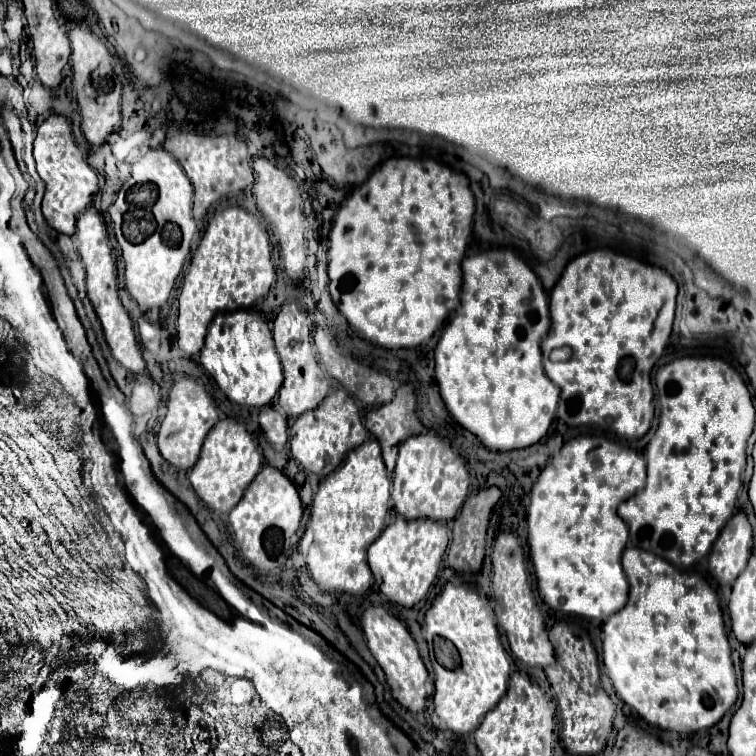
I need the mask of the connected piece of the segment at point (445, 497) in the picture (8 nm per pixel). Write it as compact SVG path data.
M432 432L406 438L398 452L398 462L392 480L394 510L404 518L434 518L440 522L452 520L462 508L470 488L470 474L464 460L452 446Z

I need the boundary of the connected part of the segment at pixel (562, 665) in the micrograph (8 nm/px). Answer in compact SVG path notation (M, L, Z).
M556 622L550 628L550 642L556 650L556 664L544 668L544 672L558 698L562 716L562 744L570 754L598 754L612 736L616 706L600 684L596 650L586 630L568 622Z

